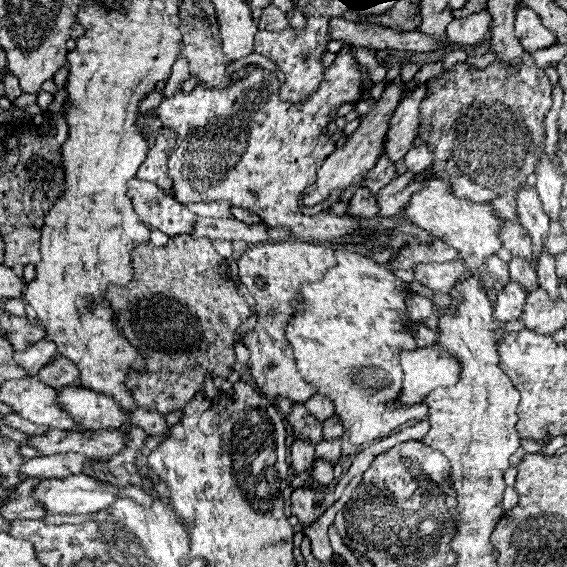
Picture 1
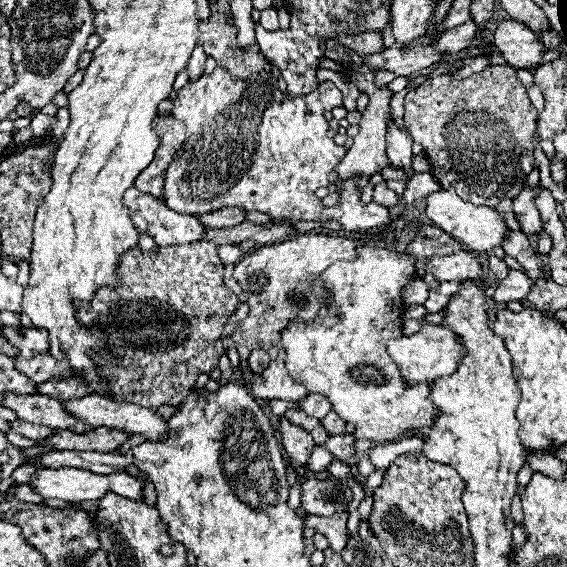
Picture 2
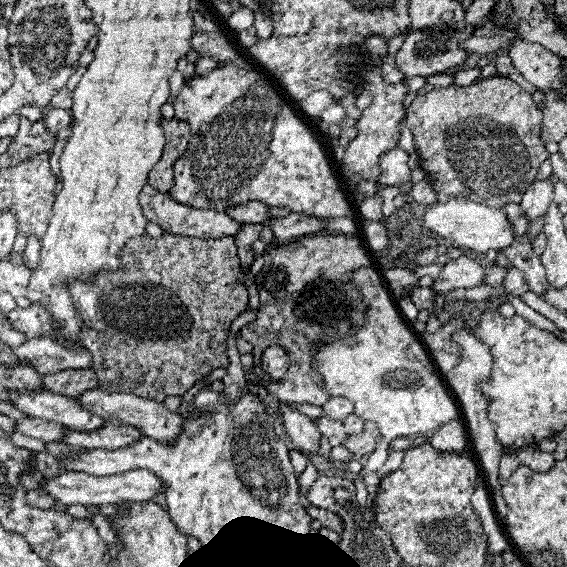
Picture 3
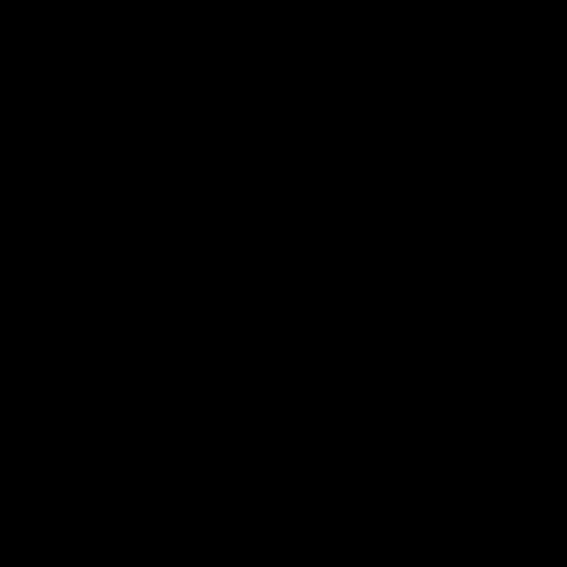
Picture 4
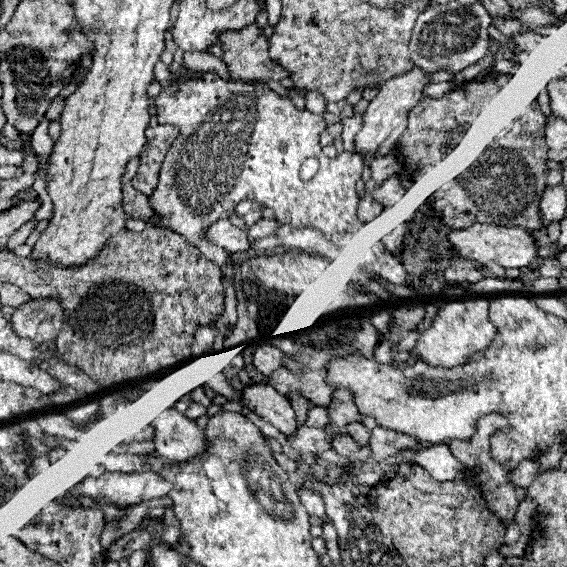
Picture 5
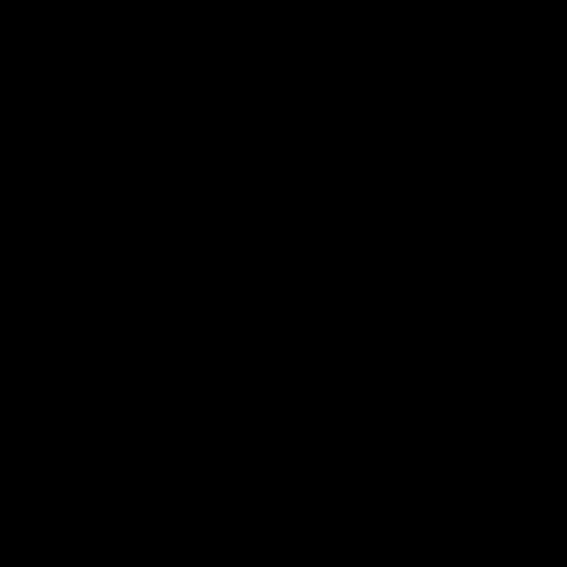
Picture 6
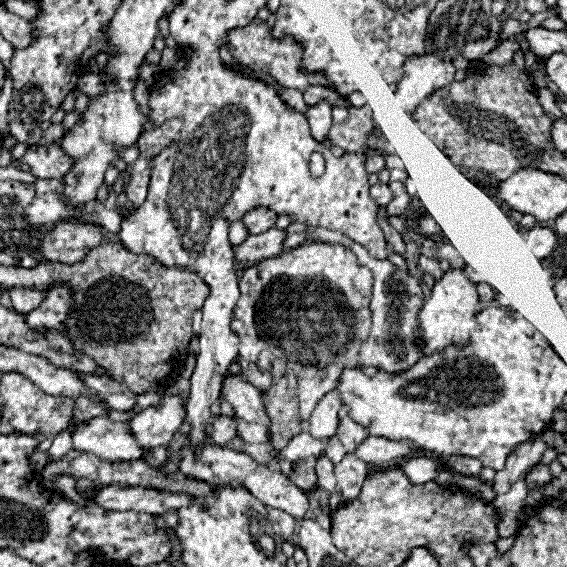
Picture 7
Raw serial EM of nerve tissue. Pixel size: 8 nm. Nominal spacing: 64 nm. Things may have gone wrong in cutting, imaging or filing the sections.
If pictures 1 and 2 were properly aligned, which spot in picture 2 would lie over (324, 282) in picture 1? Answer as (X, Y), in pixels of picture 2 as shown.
(327, 275)

